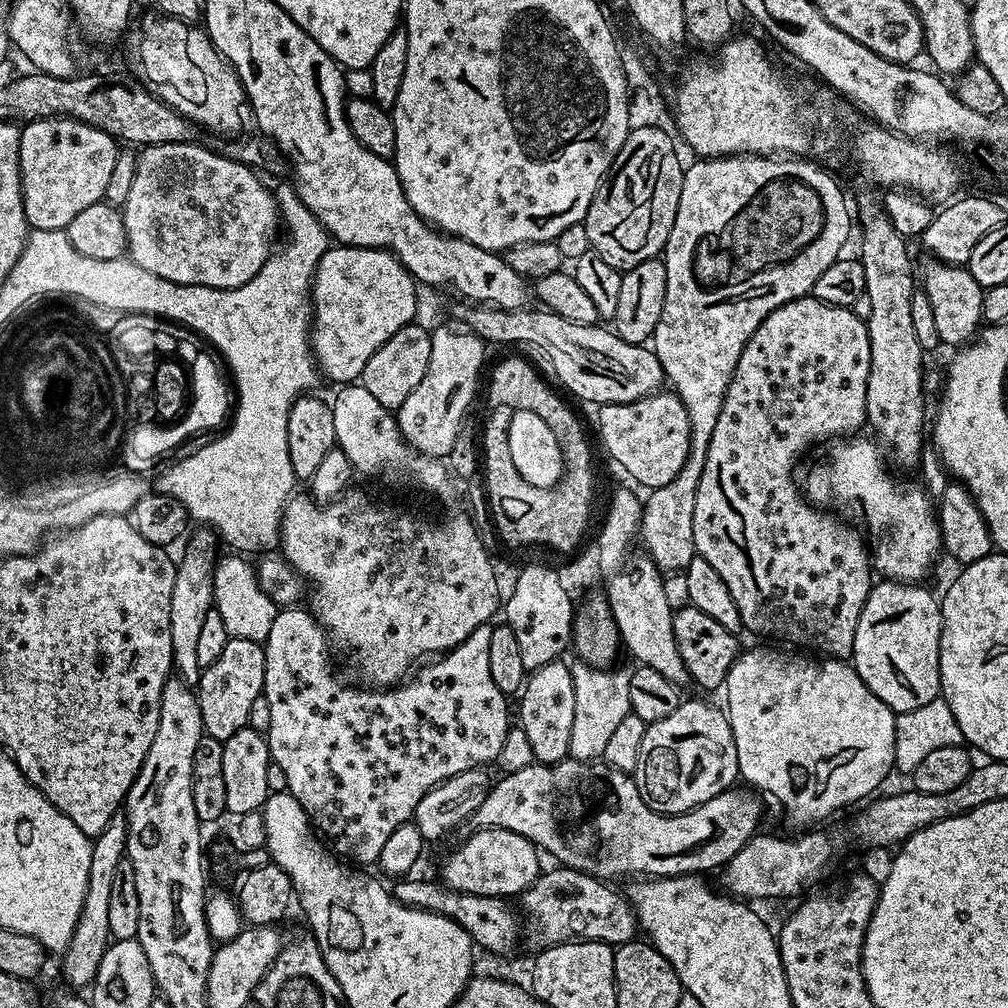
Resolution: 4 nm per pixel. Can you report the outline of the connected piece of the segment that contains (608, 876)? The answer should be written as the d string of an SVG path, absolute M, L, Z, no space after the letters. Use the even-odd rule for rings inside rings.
M571 758L559 760L557 764L537 764L535 762L528 764L524 769L514 770L500 776L501 780L491 785L482 802L471 817L471 823L476 828L501 828L502 830L514 830L514 834L522 834L530 843L539 846L545 853L549 852L553 856L557 865L573 868L579 872L585 872L587 876L595 876L598 880L605 882L616 882L619 876L632 876L631 878L655 878L658 876L690 876L693 874L708 874L711 868L715 870L723 869L726 861L734 858L750 838L761 831L760 828L760 800L761 797L755 791L744 790L748 792L736 792L729 790L702 802L697 808L691 808L689 812L677 812L675 814L665 814L655 812L646 802L642 802L640 791L636 785L635 779L627 772L619 772L617 768L612 768L603 762L576 761Z

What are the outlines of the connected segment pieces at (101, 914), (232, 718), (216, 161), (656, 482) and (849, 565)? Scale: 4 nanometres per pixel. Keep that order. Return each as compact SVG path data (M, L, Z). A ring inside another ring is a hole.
M119 811L113 818L110 818L110 822L107 823L102 834L93 839L90 874L87 875L87 888L83 898L82 912L75 924L71 942L62 954L62 959L64 959L62 974L66 980L64 982L73 989L80 990L80 987L84 985L87 987L93 981L99 963L109 946L110 893L114 882L114 873L127 853L125 846L127 837L127 815L123 811Z
M231 637L226 650L218 654L217 660L200 673L198 695L202 722L207 735L225 741L230 734L249 727L252 707L258 704L264 690L264 645L258 640Z
M200 142L147 145L136 157L134 183L130 186L130 194L126 194L126 202L122 206L128 239L127 255L135 264L142 266L142 270L150 270L150 274L158 274L158 278L166 278L175 284L190 284L193 288L237 288L250 282L250 278L254 278L254 274L258 274L258 270L262 270L262 266L270 258L274 248L272 239L276 236L276 224L278 228L282 220L275 195L259 178L261 179L257 169L226 158L219 151L211 152L210 149L203 148Z
M671 390L641 396L629 404L601 404L600 440L616 464L621 464L644 490L661 488L682 470L690 450L690 418L686 406Z
M815 298L791 300L778 306L778 310L771 312L762 322L762 326L754 330L754 334L742 350L742 358L738 358L738 366L730 378L730 386L722 402L722 414L718 414L718 423L715 424L714 434L710 438L710 450L706 454L702 482L698 482L698 490L694 498L694 542L697 553L702 558L706 558L706 562L710 562L710 566L714 566L718 574L722 574L722 582L726 582L726 590L730 590L730 598L734 598L734 606L738 606L738 614L742 614L744 628L747 631L757 632L760 636L773 636L776 640L805 644L806 647L813 648L808 650L828 658L851 657L854 630L858 626L862 606L874 583L874 569L870 563L870 549L865 537L859 531L856 533L852 529L855 527L849 526L843 519L809 504L804 499L797 481L796 484L792 481L792 467L808 447L811 449L825 440L843 438L865 427L868 418L866 382L869 378L870 334L866 321L858 318L858 314L854 314L850 308L830 306Z

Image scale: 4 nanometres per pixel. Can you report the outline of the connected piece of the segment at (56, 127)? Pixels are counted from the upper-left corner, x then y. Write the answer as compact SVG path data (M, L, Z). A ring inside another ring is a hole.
M48 116L45 120L30 120L27 121L21 127L20 130L20 185L22 186L22 196L24 198L24 213L26 214L26 218L28 219L29 229L32 230L54 230L55 232L67 229L68 224L70 222L74 222L75 216L77 216L82 210L86 210L86 206L94 206L95 204L101 203L104 200L104 195L106 194L106 185L110 182L110 173L114 171L114 162L116 161L116 154L118 151L118 142L114 137L110 134L106 134L102 130L95 128L94 126L90 126L86 122L82 122L81 120L71 120L68 116Z

